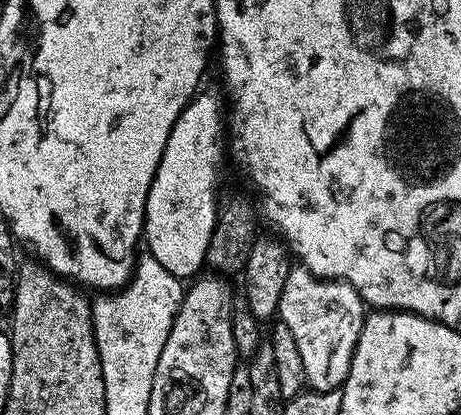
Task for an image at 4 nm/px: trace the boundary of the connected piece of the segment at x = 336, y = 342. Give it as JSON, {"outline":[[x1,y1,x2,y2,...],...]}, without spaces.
{"outline":[[301,266,291,267,288,282,276,313,277,319,296,338,300,358,304,361,306,383,313,391,332,392,341,389,352,366,352,354,360,338,362,322,368,315,360,294,345,280,323,280]]}

